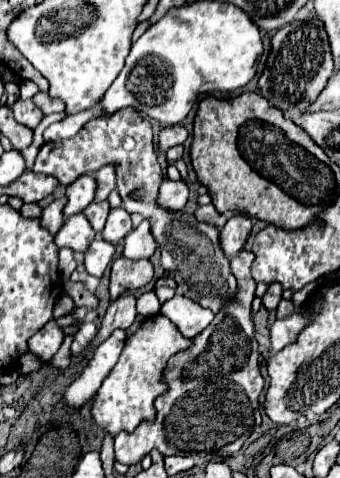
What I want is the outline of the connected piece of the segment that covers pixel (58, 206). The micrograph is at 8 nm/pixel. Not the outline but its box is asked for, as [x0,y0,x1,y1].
[41,198,67,234]

